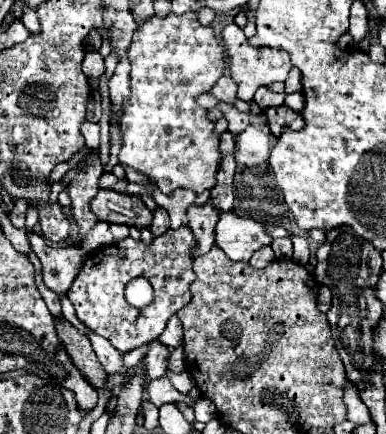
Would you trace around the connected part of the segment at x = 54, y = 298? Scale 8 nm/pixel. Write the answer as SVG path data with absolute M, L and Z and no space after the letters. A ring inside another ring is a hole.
M30 253L30 261L32 261L32 265L34 265L36 271L36 277L35 277L36 285L50 313L52 314L54 319L62 318L63 315L62 315L62 309L59 297L52 290L48 289L44 285L42 281L41 263L40 261L38 261L38 257L36 257L34 253Z

